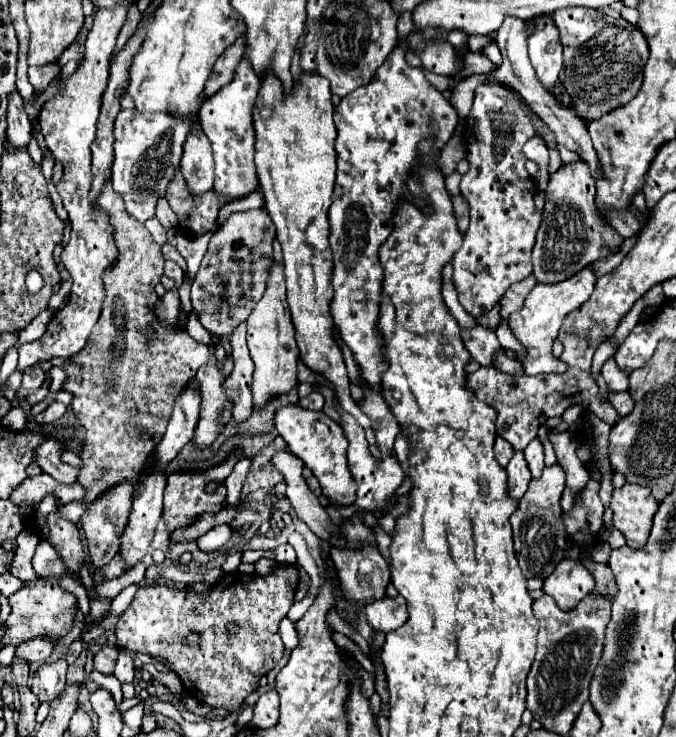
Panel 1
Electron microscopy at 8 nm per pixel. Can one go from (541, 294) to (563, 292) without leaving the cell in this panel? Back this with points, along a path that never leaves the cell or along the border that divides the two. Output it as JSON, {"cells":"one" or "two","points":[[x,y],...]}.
{"cells":"one","points":[[552,291]]}

